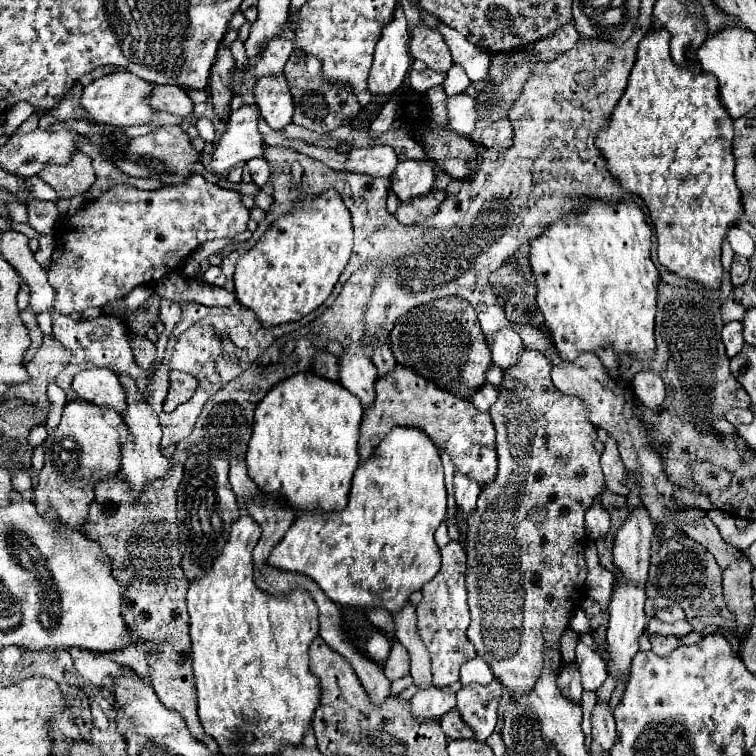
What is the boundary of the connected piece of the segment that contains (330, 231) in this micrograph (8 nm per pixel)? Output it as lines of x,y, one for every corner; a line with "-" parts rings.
328,189
316,195
304,193
296,199
292,211
274,219
270,229
256,241
256,245
240,255
234,273
236,297
244,307
252,309
258,315
260,323
264,323
266,327
288,321
300,321
304,315
312,313
328,299
350,259
350,253
352,253
352,221
338,191

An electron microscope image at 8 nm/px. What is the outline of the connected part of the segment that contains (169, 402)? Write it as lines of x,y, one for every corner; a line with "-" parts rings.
170,371
170,387
164,401
164,413
172,413
178,405
194,395
196,379
184,371

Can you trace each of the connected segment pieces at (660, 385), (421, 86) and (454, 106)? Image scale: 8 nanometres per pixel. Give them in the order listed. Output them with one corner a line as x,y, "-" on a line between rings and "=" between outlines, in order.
642,369
632,379
632,391
646,407
660,407
664,401
664,381
652,369
=
410,69
410,73
408,73
408,87
418,93
426,93
430,87
442,85
442,83
444,83
444,73
436,73
432,69
426,69
424,73
=
466,93
446,97
446,111
448,111
448,127
464,137
470,137
476,123
474,97

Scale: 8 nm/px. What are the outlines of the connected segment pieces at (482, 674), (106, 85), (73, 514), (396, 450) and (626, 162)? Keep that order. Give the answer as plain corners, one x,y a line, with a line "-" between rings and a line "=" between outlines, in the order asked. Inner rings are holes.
476,655
470,661
466,661
462,665
462,669
460,669
460,683
462,683
462,687
472,685
472,683
488,685
488,683
492,683
492,679
494,679
494,673
490,671
488,663
480,655
=
110,73
104,75
90,85
84,87
80,97
80,107
86,111
86,119
102,125
114,125
114,127
128,127
128,125
144,125
152,119
152,107
146,103
146,95
150,93
150,83
128,73
=
82,399
68,401
64,405
64,415
62,415
60,425
54,431
50,431
44,441
44,447
46,447
44,449
44,467
38,473
38,485
32,489
36,509
40,513
44,513
48,507
54,507
64,525
68,525
72,529
80,527
88,517
88,503
94,499
92,475
96,473
98,479
104,479
120,469
120,445
124,441
128,441
128,435
124,431
122,417
116,411
112,411
108,407
96,407
94,403
88,403
=
394,427
356,469
346,509
330,513
302,511
282,541
272,549
268,563
312,577
340,605
384,607
396,613
408,601
410,593
428,583
440,569
440,547
434,541
434,531
445,517
446,487
438,447
416,427
=
652,27
638,45
628,85
612,109
606,127
598,131
596,147
606,157
608,171
620,179
620,185
644,199
656,227
658,261
676,275
694,279
712,289
718,289
722,281
722,239
742,213
740,191
734,181
732,137
732,119
728,119
728,113
720,107
716,77
696,71
694,67
676,65
668,49
668,31

